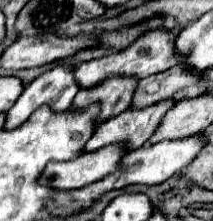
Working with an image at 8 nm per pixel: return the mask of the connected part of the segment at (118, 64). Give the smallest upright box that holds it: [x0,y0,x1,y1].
[78,25,184,87]

